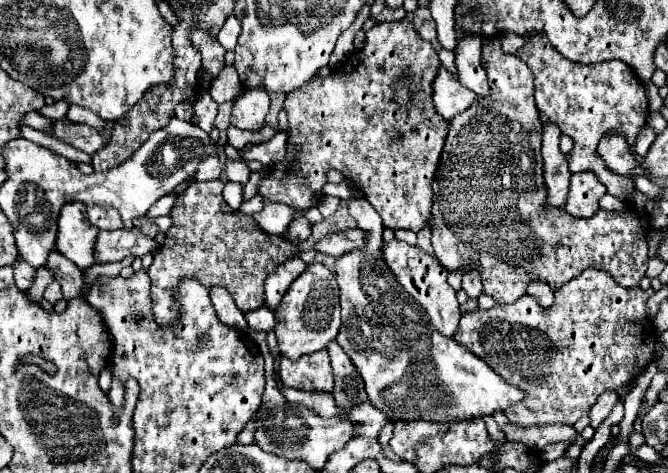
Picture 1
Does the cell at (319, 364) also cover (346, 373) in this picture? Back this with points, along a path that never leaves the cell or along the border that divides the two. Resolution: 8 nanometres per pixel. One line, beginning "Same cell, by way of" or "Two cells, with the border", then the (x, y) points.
Two cells, with the border (326, 349), (327, 353), (329, 354), (330, 364), (332, 367), (334, 377), (334, 389), (331, 393)

